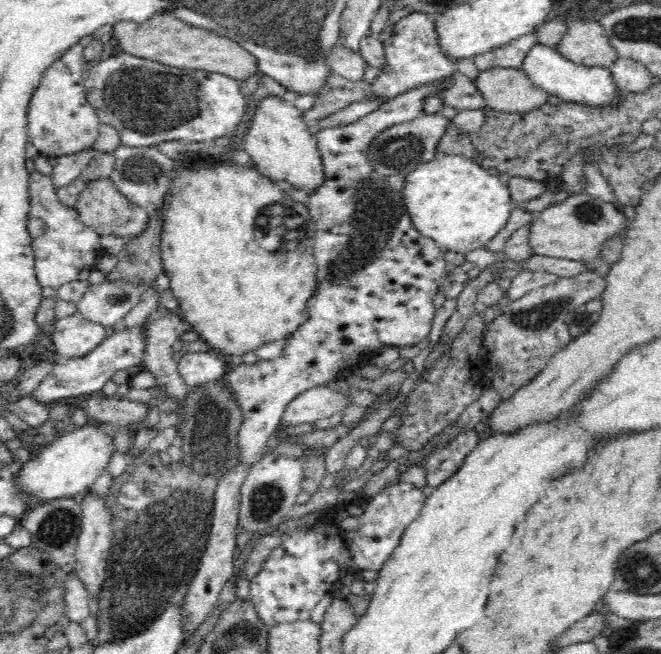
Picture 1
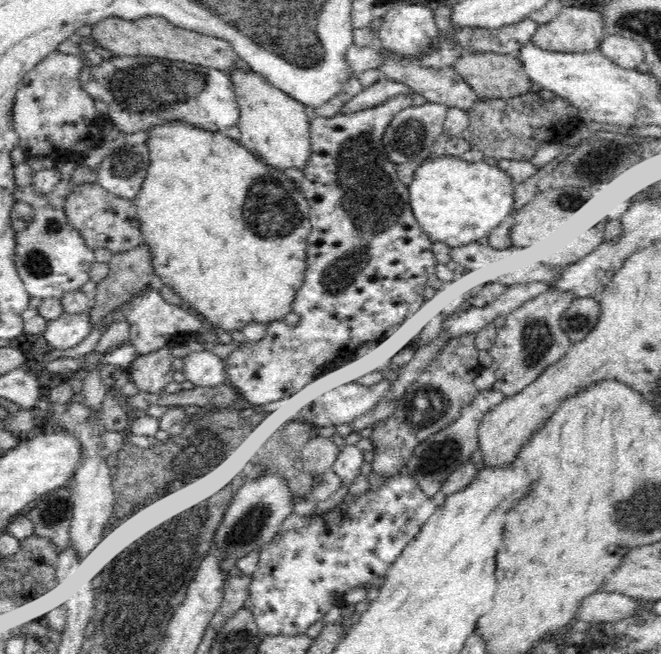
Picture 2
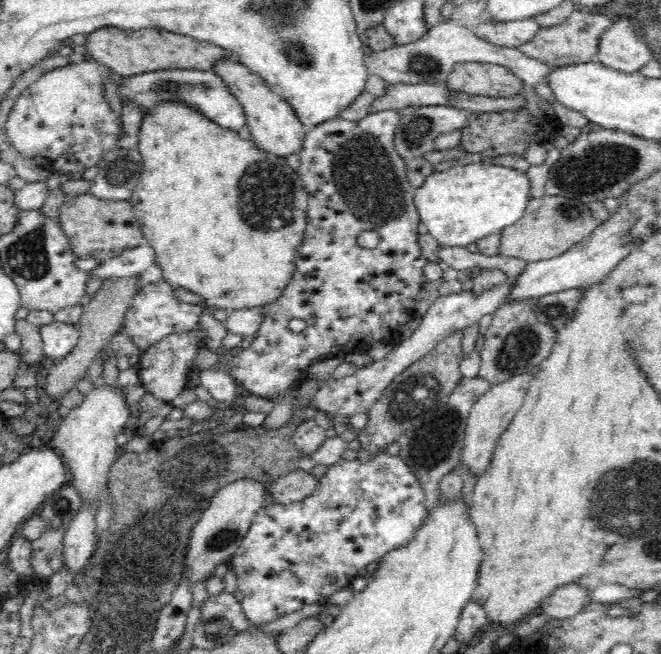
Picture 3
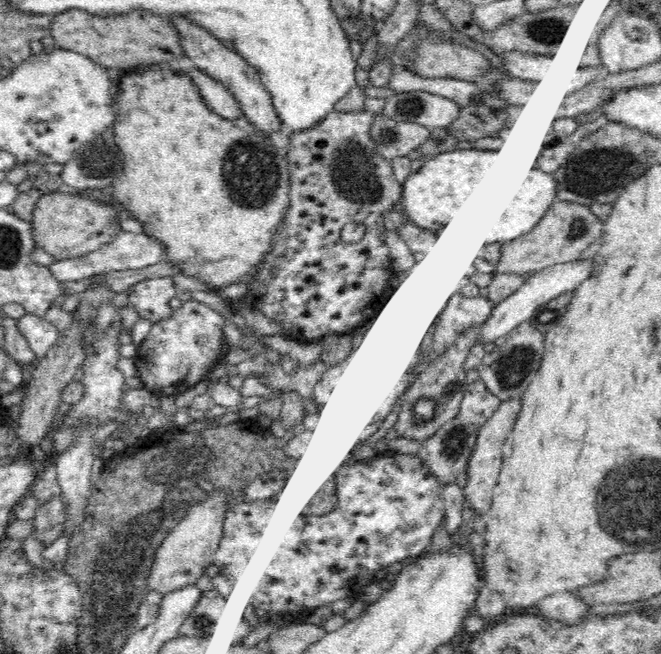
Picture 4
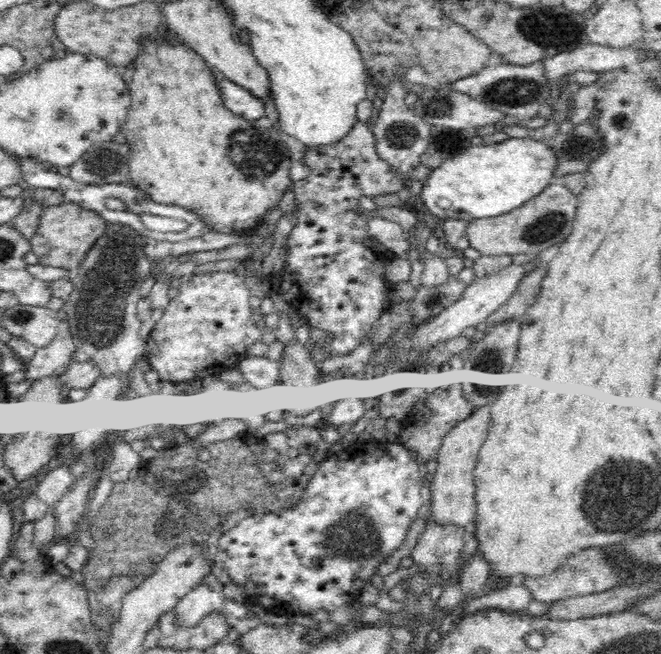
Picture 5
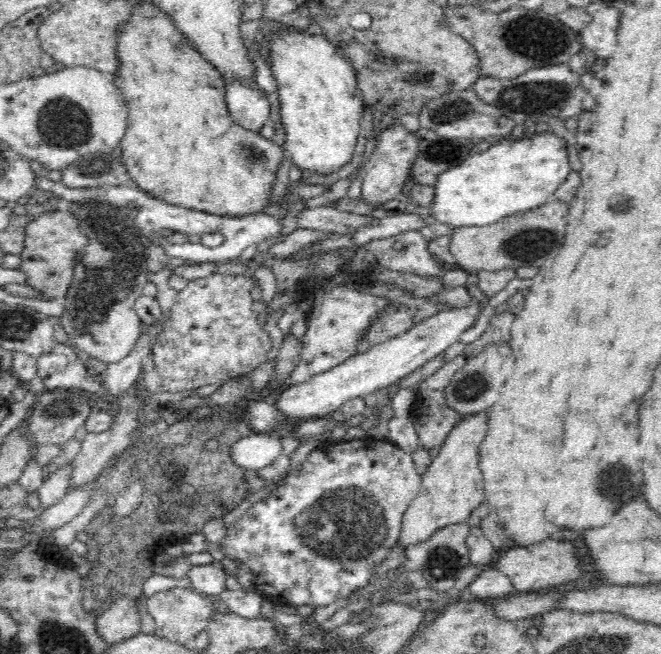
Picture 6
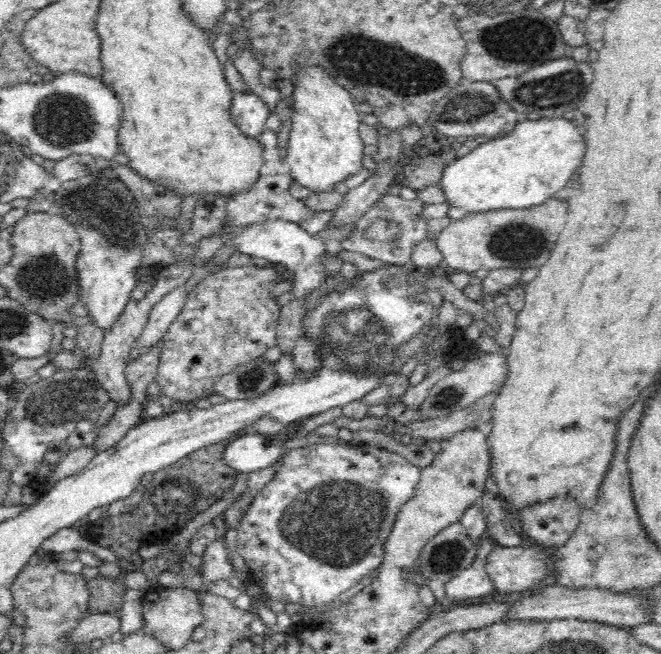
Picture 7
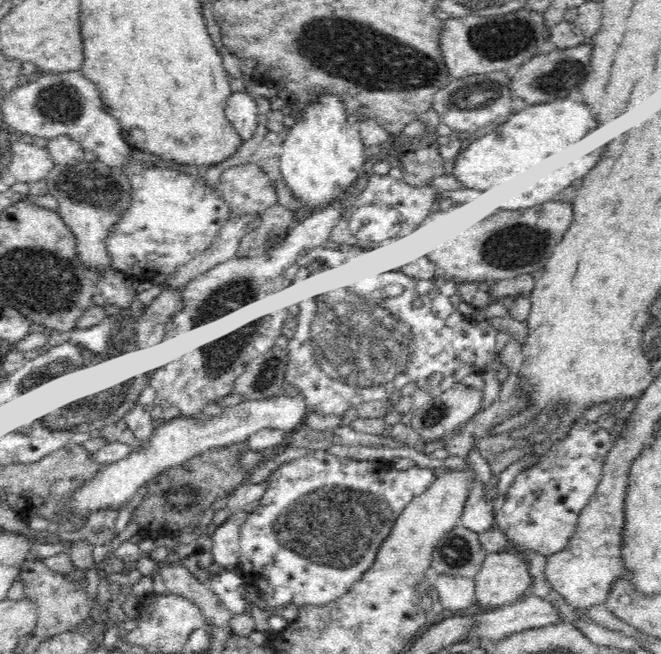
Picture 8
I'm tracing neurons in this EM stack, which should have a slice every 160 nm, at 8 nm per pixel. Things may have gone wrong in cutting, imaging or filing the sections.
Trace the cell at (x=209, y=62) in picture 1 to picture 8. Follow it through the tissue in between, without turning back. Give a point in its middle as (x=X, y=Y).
(x=45, y=28)

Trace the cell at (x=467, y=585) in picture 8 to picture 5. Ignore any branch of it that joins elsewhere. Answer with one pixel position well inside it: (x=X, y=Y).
(x=515, y=598)

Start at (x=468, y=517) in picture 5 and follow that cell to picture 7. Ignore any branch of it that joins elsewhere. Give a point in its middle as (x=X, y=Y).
(x=349, y=640)

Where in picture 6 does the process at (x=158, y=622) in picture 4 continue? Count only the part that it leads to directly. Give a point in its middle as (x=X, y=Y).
(x=210, y=580)

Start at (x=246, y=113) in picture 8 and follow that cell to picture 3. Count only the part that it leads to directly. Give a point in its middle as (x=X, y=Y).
(x=203, y=89)

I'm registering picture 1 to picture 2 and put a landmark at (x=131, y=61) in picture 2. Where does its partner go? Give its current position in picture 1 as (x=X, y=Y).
(x=137, y=69)

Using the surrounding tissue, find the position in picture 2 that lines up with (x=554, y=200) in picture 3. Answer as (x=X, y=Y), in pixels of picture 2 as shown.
(x=549, y=193)

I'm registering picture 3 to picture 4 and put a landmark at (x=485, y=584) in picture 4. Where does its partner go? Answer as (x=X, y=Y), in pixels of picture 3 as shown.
(x=467, y=574)

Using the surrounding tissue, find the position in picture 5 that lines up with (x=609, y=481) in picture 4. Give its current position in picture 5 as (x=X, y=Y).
(x=597, y=480)

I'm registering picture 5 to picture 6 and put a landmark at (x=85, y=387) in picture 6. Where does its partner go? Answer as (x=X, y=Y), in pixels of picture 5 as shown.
(x=85, y=375)

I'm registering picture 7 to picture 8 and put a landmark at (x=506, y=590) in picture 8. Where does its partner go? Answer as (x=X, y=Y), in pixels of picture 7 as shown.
(x=503, y=584)

